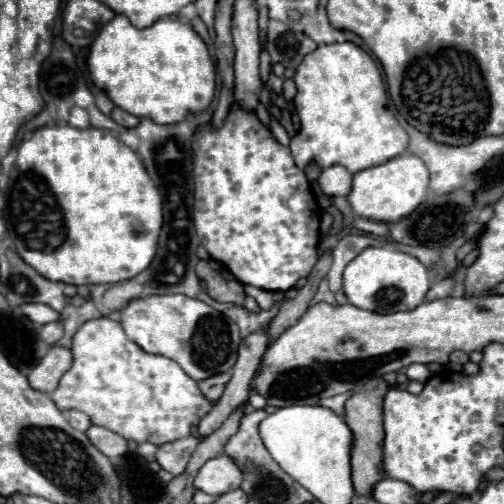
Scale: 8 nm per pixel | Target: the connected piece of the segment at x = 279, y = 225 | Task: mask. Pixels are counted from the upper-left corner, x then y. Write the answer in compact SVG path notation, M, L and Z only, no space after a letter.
M232 104L230 116L226 118L222 128L214 130L208 124L208 126L198 128L198 132L194 134L194 226L196 226L196 234L200 238L200 244L208 250L208 254L214 260L224 262L230 268L230 272L236 276L236 280L240 280L242 284L256 286L256 288L288 292L290 288L296 286L296 282L300 278L306 278L312 272L312 268L314 268L314 264L318 260L316 248L318 248L318 242L320 242L320 210L318 210L318 204L316 204L316 198L314 198L314 192L312 192L312 188L308 184L306 174L294 164L294 160L290 156L290 150L286 146L278 144L272 138L270 130L264 124L260 124L258 116L254 112L240 110L236 104Z

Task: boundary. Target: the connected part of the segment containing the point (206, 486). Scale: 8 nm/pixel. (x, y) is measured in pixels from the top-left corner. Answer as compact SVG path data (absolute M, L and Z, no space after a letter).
M224 454L208 460L194 478L194 486L212 496L220 496L230 490L236 490L240 482L242 482L242 472L238 472L234 460L230 460Z

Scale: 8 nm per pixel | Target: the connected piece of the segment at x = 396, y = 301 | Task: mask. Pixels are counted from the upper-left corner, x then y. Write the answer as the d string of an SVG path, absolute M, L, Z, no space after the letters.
M378 246L362 250L344 270L344 294L350 304L372 312L398 312L410 310L424 302L430 288L430 270L412 254Z

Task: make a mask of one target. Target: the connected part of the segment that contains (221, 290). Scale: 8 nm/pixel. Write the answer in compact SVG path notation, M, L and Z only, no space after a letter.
M200 260L196 264L196 274L200 280L206 282L208 286L208 296L214 298L216 302L226 302L226 304L238 304L242 306L246 300L244 288L236 280L224 280L220 272L216 272L208 260Z

